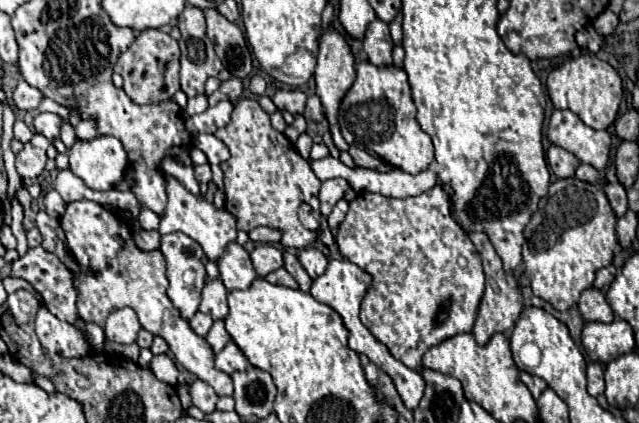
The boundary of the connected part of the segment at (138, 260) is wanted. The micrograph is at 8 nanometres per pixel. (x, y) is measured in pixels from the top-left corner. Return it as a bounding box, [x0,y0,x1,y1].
[61,200,233,396]

